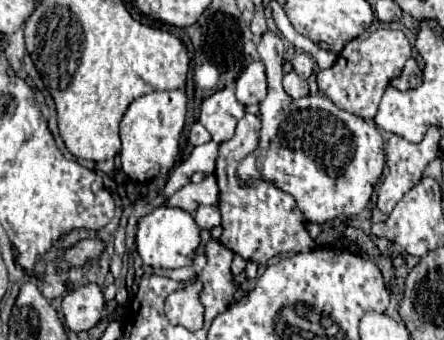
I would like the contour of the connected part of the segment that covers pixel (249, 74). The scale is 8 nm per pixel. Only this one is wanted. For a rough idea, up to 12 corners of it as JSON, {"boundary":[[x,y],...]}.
{"boundary":[[251,62],[237,78],[237,100],[259,104],[267,94],[265,66]]}

